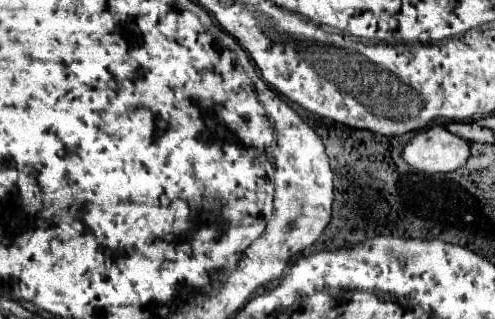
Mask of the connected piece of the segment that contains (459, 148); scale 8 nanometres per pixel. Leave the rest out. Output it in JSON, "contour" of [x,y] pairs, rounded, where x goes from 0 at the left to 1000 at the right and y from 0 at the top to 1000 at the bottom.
{"contour":[[[895,389],[846,414],[814,470],[818,508],[851,539],[915,539],[931,527],[952,483],[952,445],[919,426]]]}

